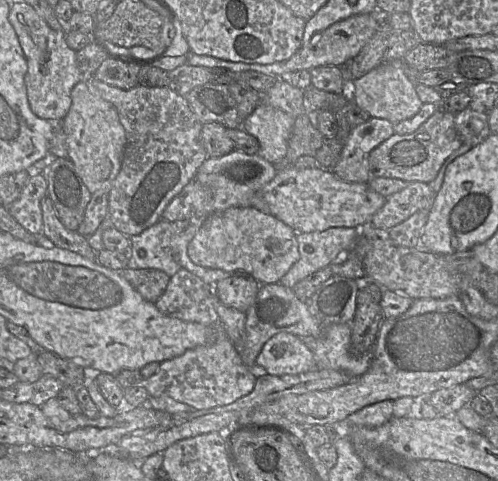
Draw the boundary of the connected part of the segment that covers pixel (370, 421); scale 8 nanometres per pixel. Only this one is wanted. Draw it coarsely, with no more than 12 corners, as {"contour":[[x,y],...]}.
{"contour":[[393,401],[352,413],[333,426],[337,436],[356,427],[379,427],[393,418]]}

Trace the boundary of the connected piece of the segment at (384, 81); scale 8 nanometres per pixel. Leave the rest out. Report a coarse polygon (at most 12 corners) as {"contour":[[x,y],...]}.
{"contour":[[382,63],[351,81],[353,102],[392,124],[423,105],[400,66]]}

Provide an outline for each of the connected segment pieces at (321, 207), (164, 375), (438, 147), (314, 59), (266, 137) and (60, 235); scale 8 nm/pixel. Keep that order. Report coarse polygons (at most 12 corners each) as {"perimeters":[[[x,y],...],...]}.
{"perimeters":[[[285,167],[261,190],[296,233],[370,223],[368,183]],[[218,323],[213,341],[161,362],[144,385],[195,410],[254,389]],[[440,109],[369,153],[370,179],[430,183],[463,144]],[[370,14],[315,34],[284,62],[299,70],[350,63],[376,33]],[[259,103],[242,128],[258,155],[276,164],[288,150],[295,118]],[[51,198],[41,200],[43,235],[53,246],[97,261],[88,238],[67,229]]]}

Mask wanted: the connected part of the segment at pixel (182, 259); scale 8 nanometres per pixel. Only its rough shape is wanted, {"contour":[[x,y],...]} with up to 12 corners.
{"contour":[[161,218],[130,237],[128,268],[172,277],[186,269],[211,286],[231,273],[196,265],[188,244],[202,221]]}

